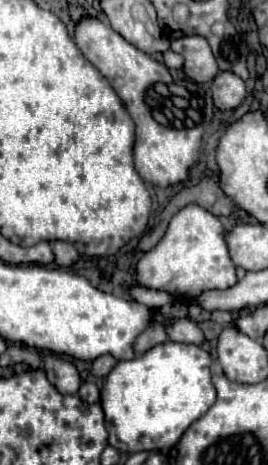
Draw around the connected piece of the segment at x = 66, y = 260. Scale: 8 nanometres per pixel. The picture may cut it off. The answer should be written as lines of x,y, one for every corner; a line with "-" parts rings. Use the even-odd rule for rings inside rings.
56,241
54,243
54,255
56,255
56,265
58,267
72,267
80,259
78,249
74,249
74,245
70,245
66,241

